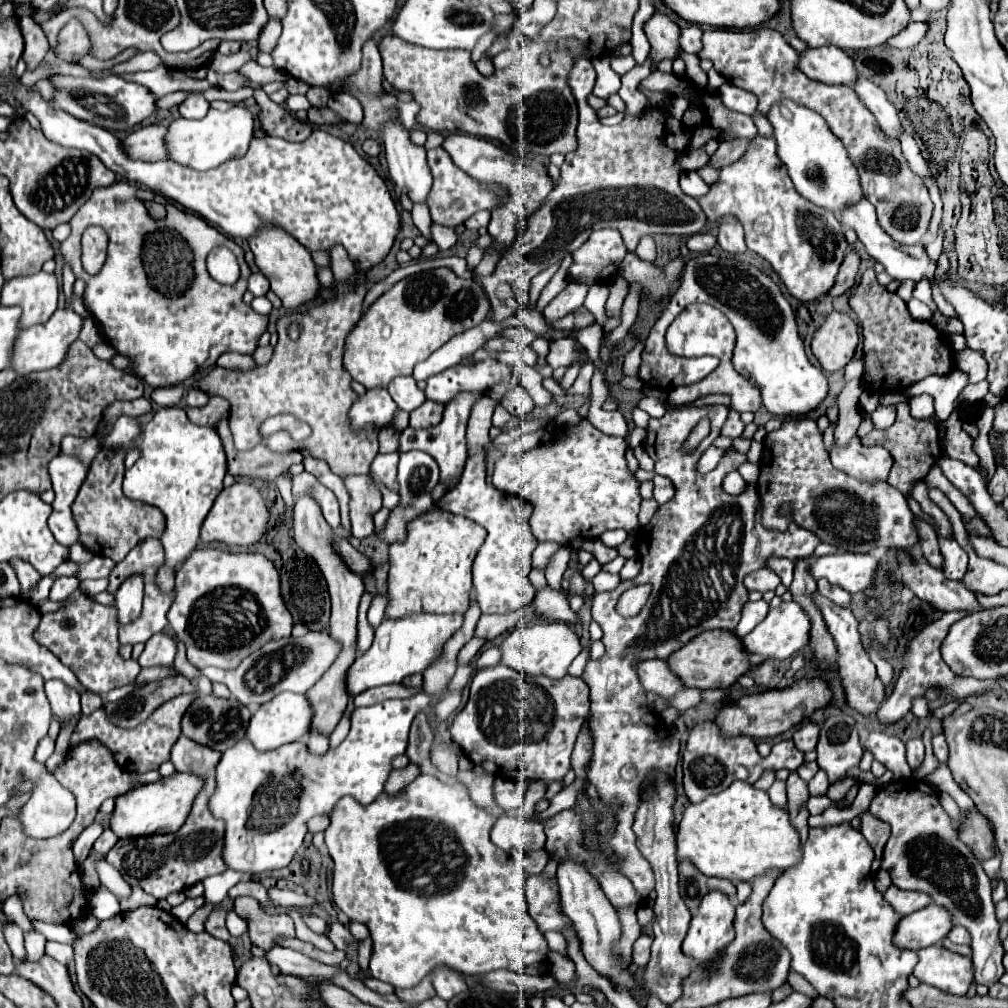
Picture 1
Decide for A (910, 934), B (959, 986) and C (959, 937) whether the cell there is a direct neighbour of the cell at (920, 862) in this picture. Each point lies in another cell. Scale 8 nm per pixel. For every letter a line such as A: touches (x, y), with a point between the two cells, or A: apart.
A: touches (945, 909)
B: touches (973, 968)
C: touches (965, 929)

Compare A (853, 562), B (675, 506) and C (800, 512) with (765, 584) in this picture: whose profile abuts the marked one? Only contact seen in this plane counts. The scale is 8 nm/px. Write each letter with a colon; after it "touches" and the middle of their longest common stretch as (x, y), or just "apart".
A: apart
B: touches (749, 573)
C: apart

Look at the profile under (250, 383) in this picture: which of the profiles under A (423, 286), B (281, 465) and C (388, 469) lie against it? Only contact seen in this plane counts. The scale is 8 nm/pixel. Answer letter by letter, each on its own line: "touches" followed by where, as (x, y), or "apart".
A: touches (344, 349)
B: touches (256, 445)
C: touches (371, 462)

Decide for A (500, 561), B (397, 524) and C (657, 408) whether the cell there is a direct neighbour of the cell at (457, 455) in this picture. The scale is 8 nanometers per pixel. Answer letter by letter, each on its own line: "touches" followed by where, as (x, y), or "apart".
A: touches (466, 443)
B: touches (429, 455)
C: apart

